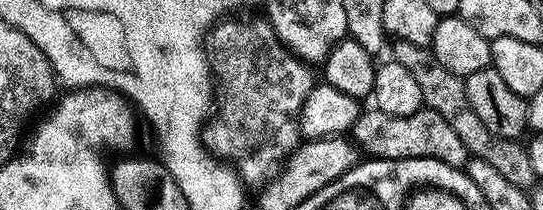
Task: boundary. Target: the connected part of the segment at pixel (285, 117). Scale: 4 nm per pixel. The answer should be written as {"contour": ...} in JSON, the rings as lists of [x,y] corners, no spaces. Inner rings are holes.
{"contour":[[[238,17],[223,18],[208,36],[216,91],[226,97],[219,101],[217,98],[219,117],[214,123],[205,124],[204,143],[211,156],[227,164],[234,163],[230,165],[243,184],[262,185],[283,166],[292,152],[298,150],[298,116],[302,113],[302,106],[310,96],[310,91],[316,86],[316,78],[306,68],[305,61],[297,59],[289,51],[291,48],[274,30],[274,24],[269,18],[234,18]],[[224,63],[228,68],[236,70],[233,73],[224,70]],[[232,85],[242,92],[238,95]],[[224,118],[230,119],[230,122]]]}

